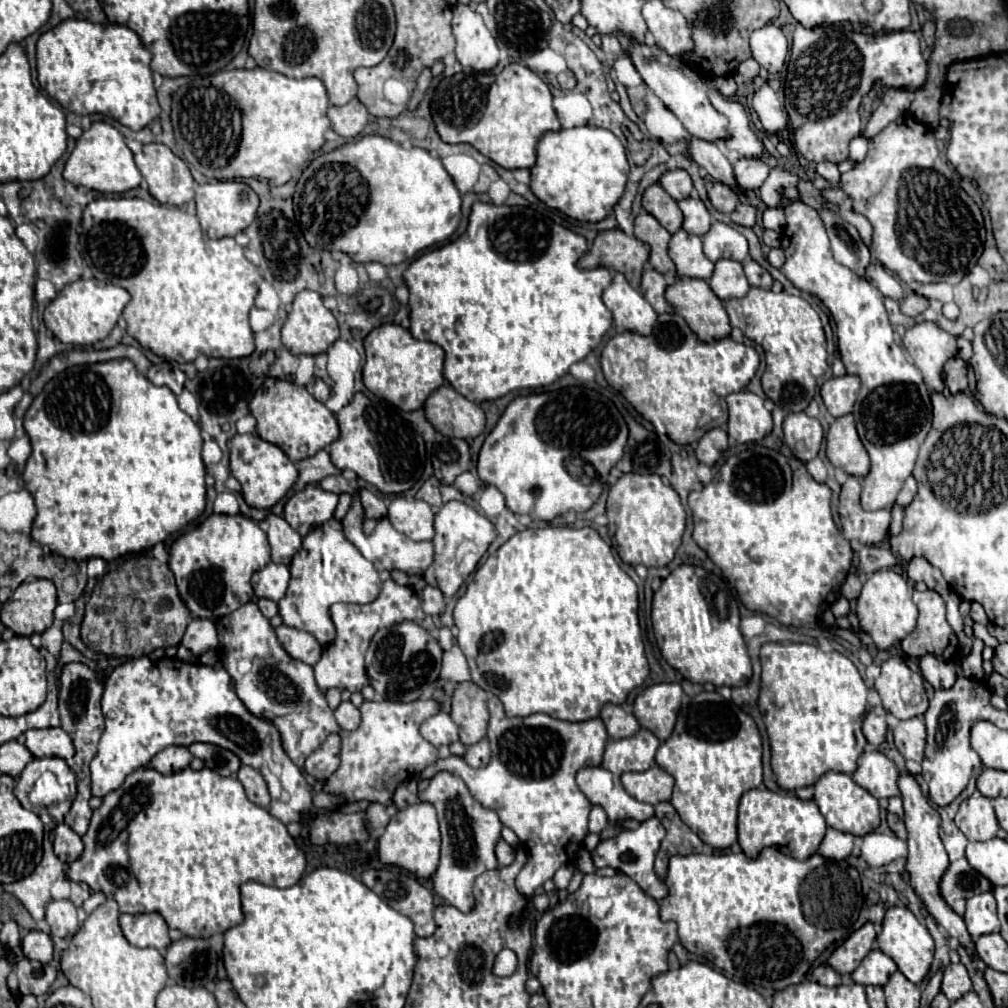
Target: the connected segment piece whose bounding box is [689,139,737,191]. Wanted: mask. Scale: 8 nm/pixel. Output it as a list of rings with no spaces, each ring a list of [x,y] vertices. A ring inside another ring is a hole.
[[[693,139],[693,141],[689,141],[689,151],[691,151],[693,161],[699,167],[707,169],[707,173],[715,181],[719,181],[723,185],[729,185],[733,191],[737,191],[737,181],[735,181],[735,175],[733,175],[733,167],[715,143]]]

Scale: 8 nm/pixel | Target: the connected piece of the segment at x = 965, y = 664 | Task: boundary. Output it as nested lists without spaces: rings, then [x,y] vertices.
[[[973,639],[973,651],[971,655],[963,657],[961,661],[961,673],[967,675],[969,679],[983,679],[983,667],[981,667],[981,651],[983,651],[983,641],[981,639]]]

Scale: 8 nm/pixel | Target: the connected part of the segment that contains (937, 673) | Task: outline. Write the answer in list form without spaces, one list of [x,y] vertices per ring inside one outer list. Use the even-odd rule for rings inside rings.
[[[923,655],[919,659],[919,669],[923,669],[923,677],[935,687],[935,689],[947,689],[953,687],[953,681],[957,677],[955,665],[947,661],[939,661],[933,655]]]

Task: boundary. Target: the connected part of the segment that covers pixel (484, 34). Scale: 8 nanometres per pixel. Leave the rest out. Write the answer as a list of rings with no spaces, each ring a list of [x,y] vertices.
[[[455,5],[453,33],[457,39],[455,55],[463,67],[469,67],[473,71],[491,71],[497,65],[497,43],[473,7]]]

